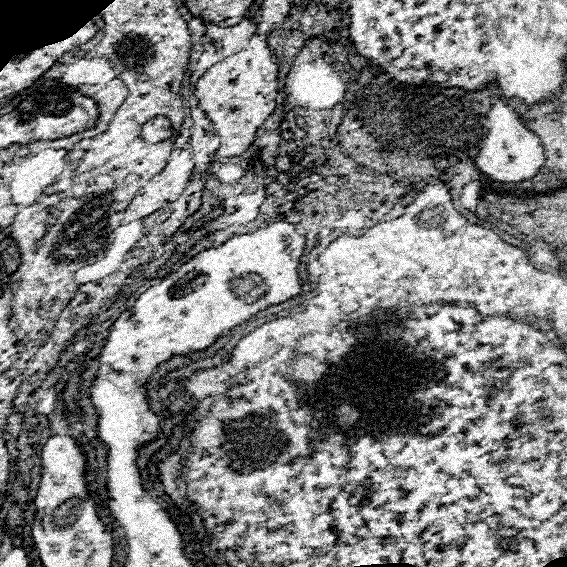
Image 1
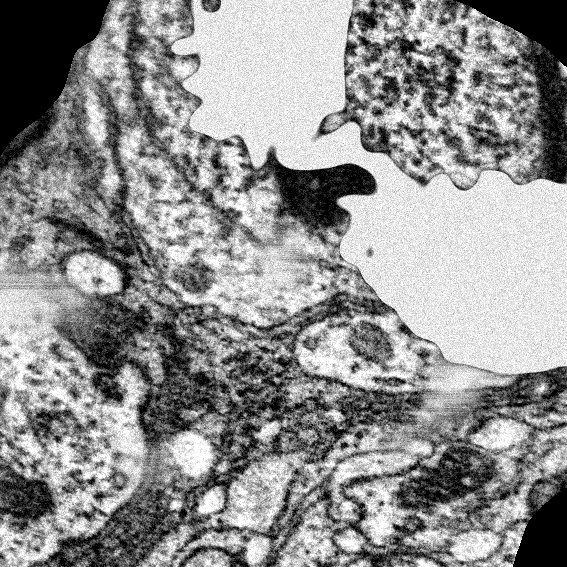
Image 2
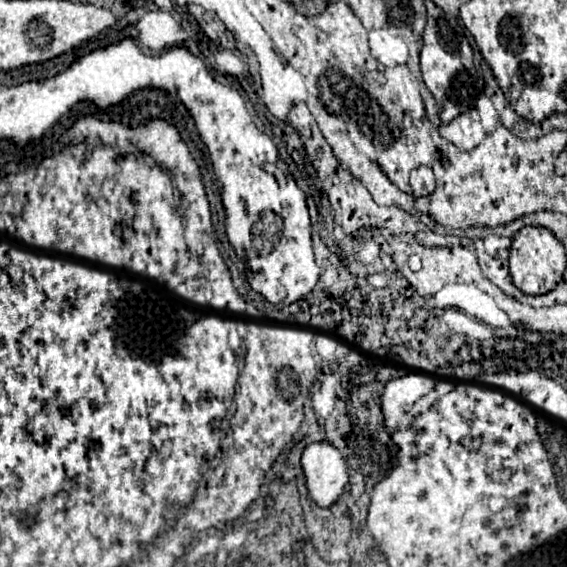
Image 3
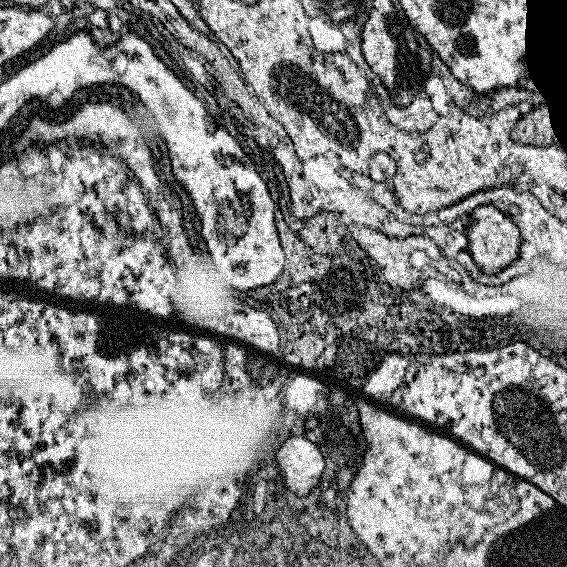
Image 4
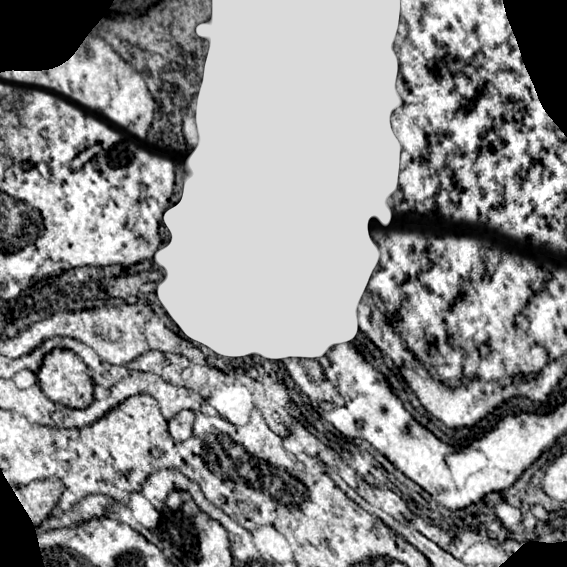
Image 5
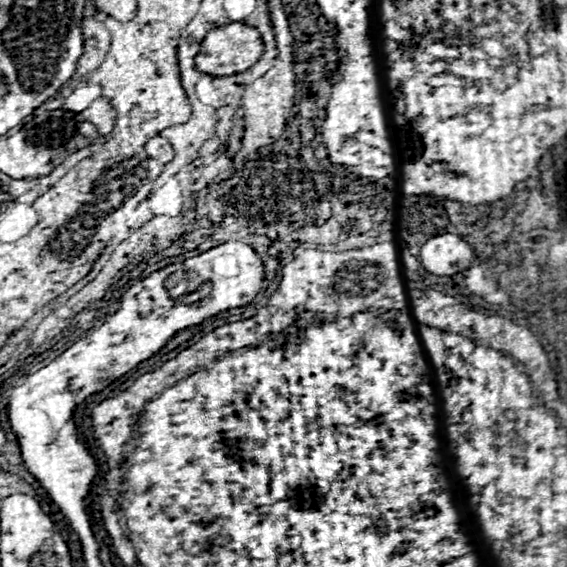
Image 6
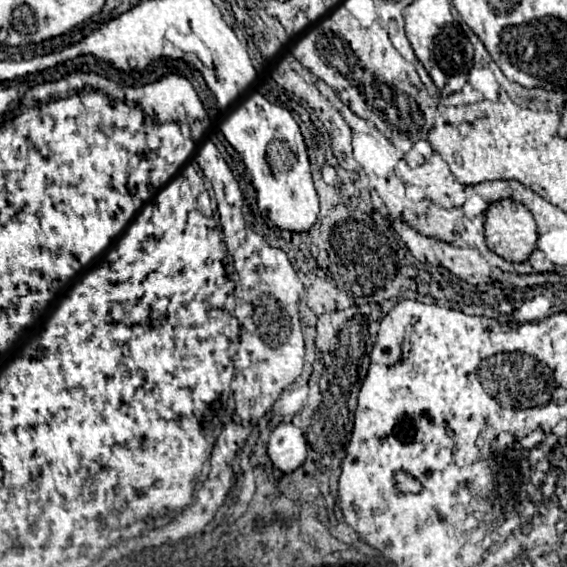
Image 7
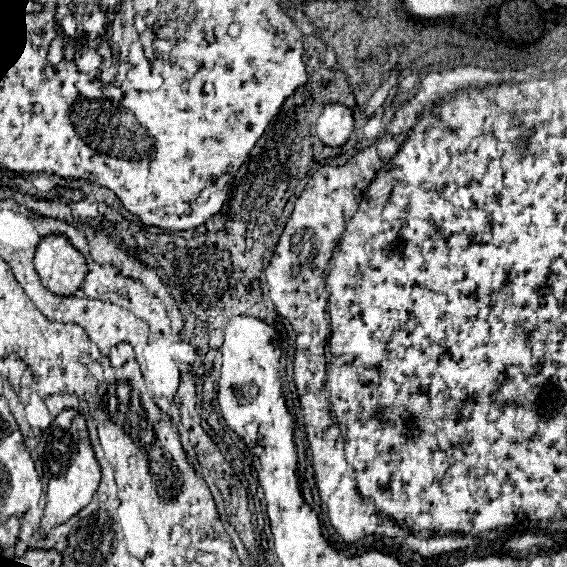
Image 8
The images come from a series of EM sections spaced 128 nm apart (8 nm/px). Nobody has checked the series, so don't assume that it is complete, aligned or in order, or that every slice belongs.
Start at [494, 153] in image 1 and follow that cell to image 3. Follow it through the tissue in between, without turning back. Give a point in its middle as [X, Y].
[327, 476]

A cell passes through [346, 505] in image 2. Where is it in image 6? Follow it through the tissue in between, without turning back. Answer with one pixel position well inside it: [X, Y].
[159, 148]

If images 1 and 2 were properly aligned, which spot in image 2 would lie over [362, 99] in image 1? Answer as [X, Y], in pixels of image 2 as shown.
[159, 415]

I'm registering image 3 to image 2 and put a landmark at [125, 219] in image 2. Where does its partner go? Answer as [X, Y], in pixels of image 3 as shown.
[275, 488]

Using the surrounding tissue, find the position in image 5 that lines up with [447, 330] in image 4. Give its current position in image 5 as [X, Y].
[85, 280]

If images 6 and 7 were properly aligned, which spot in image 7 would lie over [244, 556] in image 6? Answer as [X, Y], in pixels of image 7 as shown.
[23, 214]

